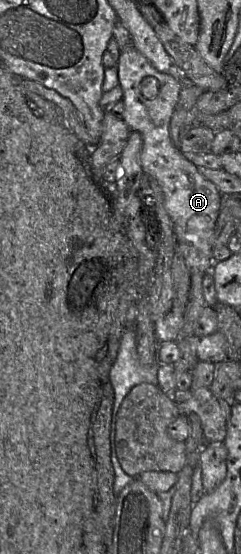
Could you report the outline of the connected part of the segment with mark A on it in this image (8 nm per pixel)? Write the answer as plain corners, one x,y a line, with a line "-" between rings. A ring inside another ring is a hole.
133,44
120,50
117,70
119,86
123,91
123,121
132,132
139,132
142,135
142,169
144,174
152,176
162,189
164,206
173,225
176,251
183,255
190,274
207,273
214,265
213,234
223,195
173,145
170,136
170,121
183,85
175,77
158,71
-
146,77
154,77
160,84
160,92
155,99
146,99
141,95
141,82

